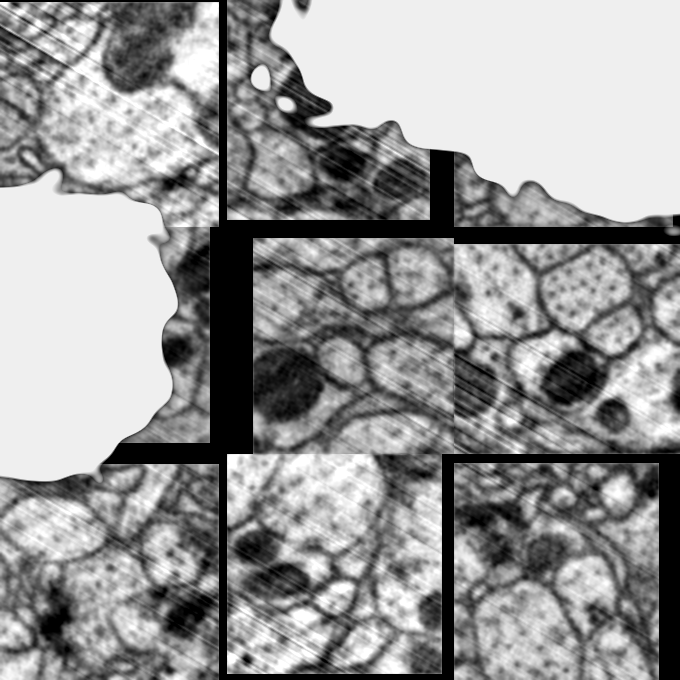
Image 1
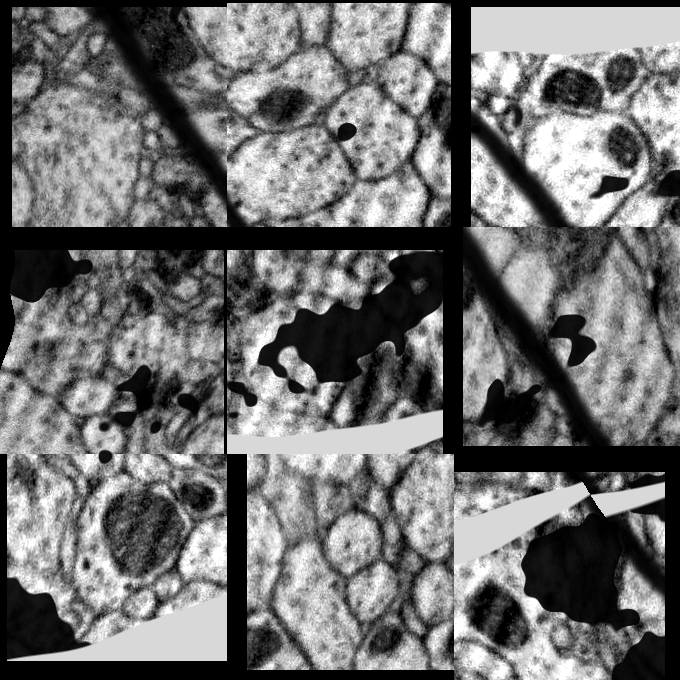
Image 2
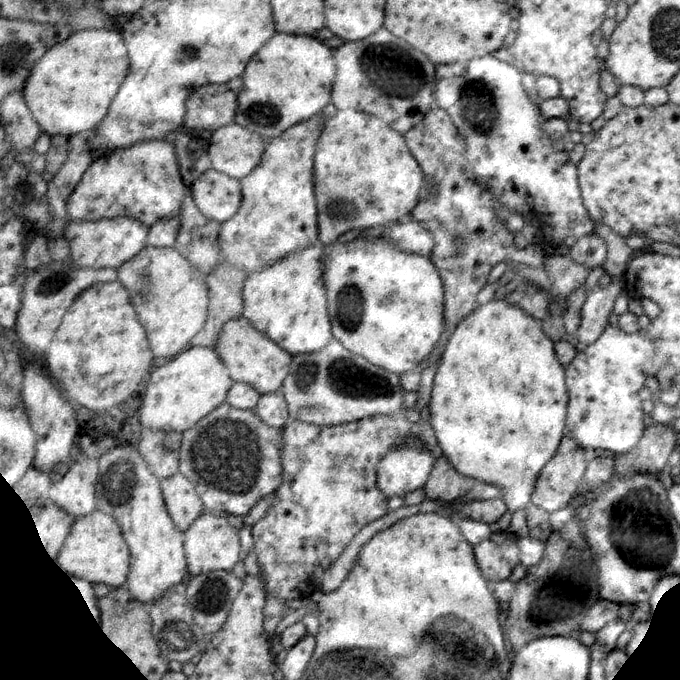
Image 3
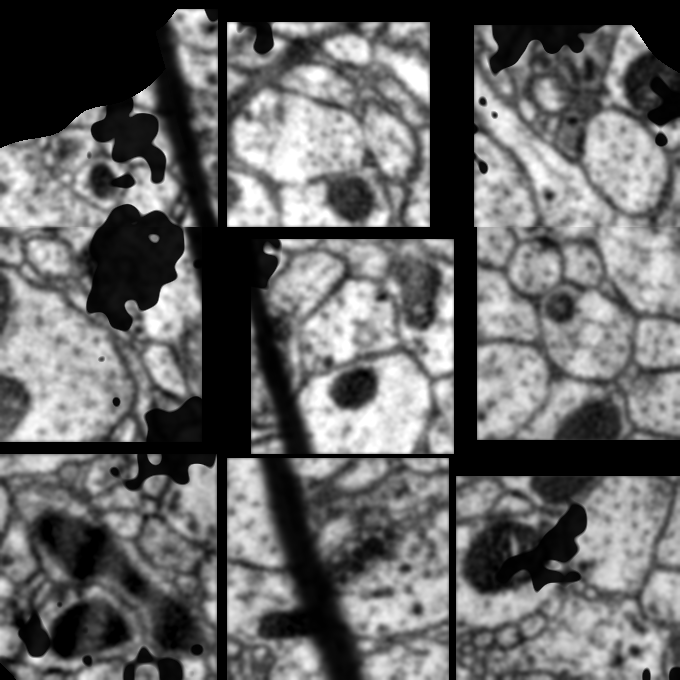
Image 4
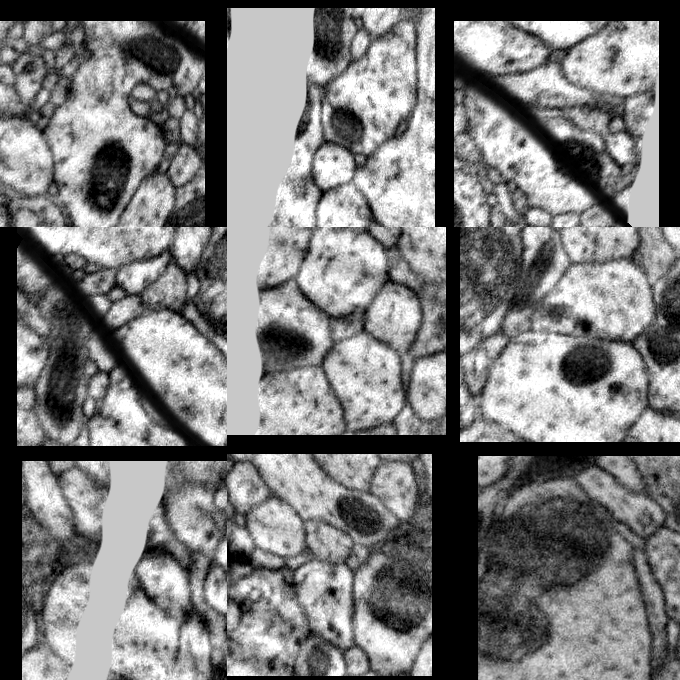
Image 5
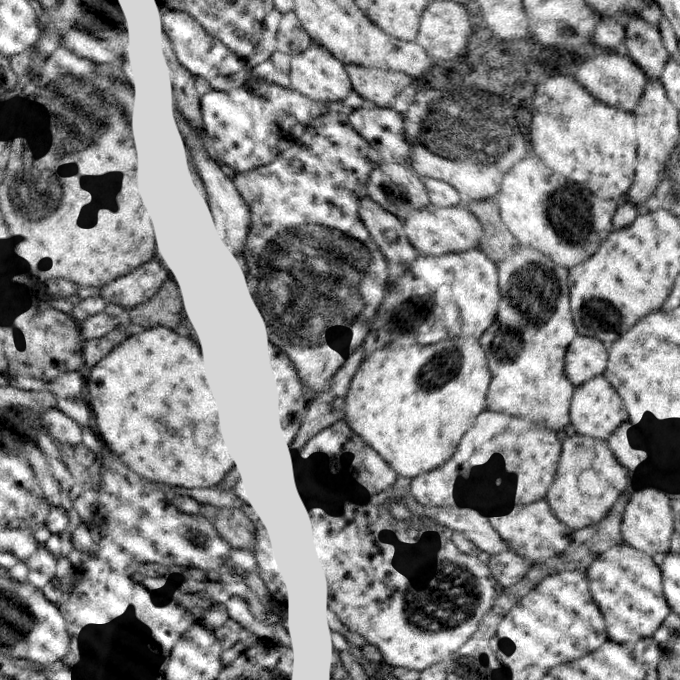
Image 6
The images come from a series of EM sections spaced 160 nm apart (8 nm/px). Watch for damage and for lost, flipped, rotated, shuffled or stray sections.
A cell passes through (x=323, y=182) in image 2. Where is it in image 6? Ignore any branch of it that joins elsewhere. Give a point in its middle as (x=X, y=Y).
(x=558, y=621)

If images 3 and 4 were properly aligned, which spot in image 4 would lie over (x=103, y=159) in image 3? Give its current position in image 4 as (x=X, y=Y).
(x=540, y=176)

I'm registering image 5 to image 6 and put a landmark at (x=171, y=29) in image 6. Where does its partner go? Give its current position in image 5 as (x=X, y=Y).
(x=620, y=468)

